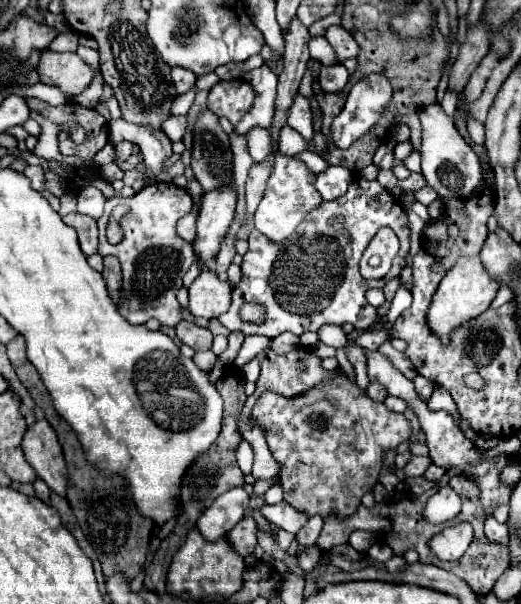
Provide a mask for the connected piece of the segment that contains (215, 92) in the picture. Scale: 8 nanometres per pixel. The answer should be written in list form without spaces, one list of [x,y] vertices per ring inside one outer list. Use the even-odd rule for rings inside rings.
[[[220,80],[208,94],[208,108],[216,116],[226,116],[232,124],[238,124],[240,118],[252,108],[254,90],[250,82],[238,80]]]

